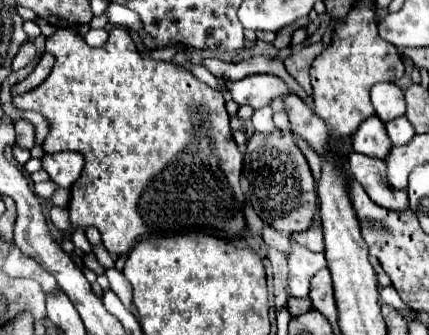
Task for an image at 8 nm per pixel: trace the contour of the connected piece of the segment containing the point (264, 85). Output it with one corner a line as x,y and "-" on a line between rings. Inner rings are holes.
251,74
241,80
225,80
225,92
239,106
247,104
251,108
263,108
273,98
281,98
291,90
279,76
273,74

